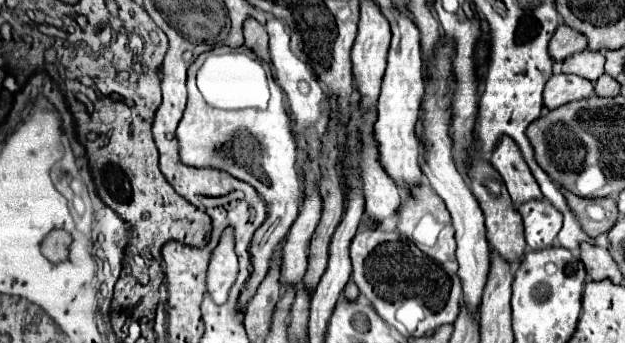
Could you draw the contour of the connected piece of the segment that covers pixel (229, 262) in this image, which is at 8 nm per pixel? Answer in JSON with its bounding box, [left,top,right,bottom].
[207,227,237,305]

